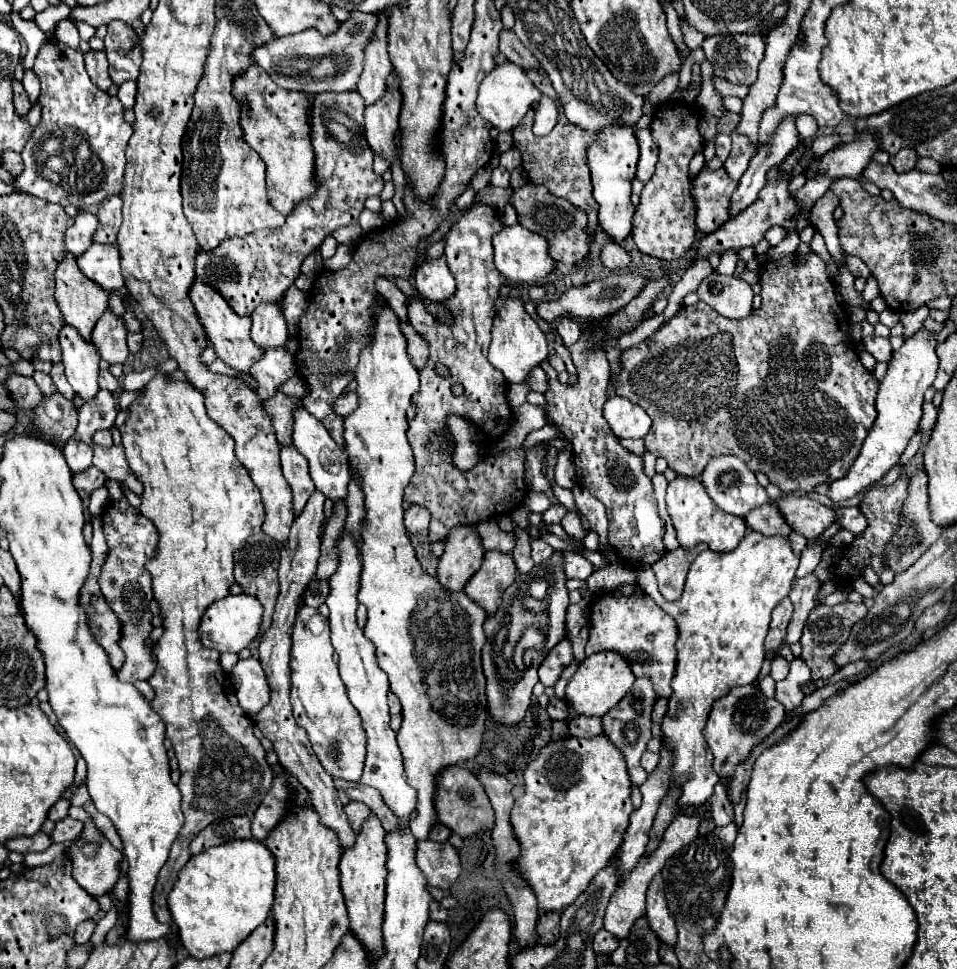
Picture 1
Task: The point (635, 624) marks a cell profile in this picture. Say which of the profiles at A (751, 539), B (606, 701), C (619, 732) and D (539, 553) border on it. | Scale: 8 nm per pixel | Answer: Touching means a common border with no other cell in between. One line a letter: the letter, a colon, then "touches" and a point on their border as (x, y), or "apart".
A: touches (677, 633)
B: touches (620, 655)
C: touches (651, 682)
D: apart

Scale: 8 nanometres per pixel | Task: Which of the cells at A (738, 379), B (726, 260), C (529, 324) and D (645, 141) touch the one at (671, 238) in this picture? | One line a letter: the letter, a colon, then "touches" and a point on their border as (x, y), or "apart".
A: apart
B: apart
C: apart
D: touches (657, 155)

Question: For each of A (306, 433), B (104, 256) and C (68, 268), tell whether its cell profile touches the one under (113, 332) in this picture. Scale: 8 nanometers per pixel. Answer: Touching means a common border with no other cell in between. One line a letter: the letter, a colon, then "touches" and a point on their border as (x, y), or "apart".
A: apart
B: apart
C: touches (96, 323)

